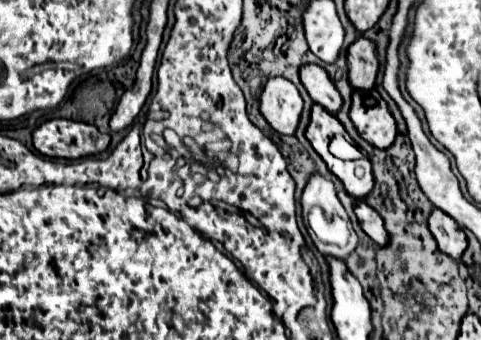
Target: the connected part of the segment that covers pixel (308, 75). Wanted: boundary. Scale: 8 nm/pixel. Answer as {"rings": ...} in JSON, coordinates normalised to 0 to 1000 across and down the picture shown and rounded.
{"rings":[[[661,188],[624,194],[624,241],[632,247],[644,288],[657,306],[682,318],[690,335],[711,312],[711,288],[703,265],[690,253],[690,235],[682,229],[678,206],[665,200]]]}

